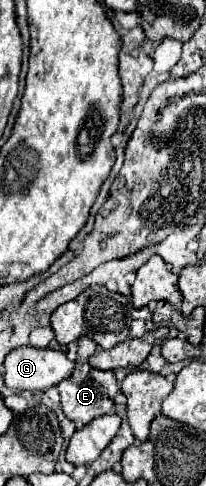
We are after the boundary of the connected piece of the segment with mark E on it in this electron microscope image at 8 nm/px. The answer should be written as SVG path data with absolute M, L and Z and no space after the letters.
M81 336L77 340L79 344L79 350L77 350L77 360L75 360L75 370L73 374L67 378L67 380L61 380L57 384L57 390L61 394L61 408L63 408L63 414L71 420L71 422L77 422L77 424L89 424L91 420L99 418L99 416L105 416L113 410L113 398L115 394L119 392L119 386L117 386L117 378L115 378L115 372L107 372L107 370L97 370L89 364L89 356L93 354L95 350L95 342L87 336Z

